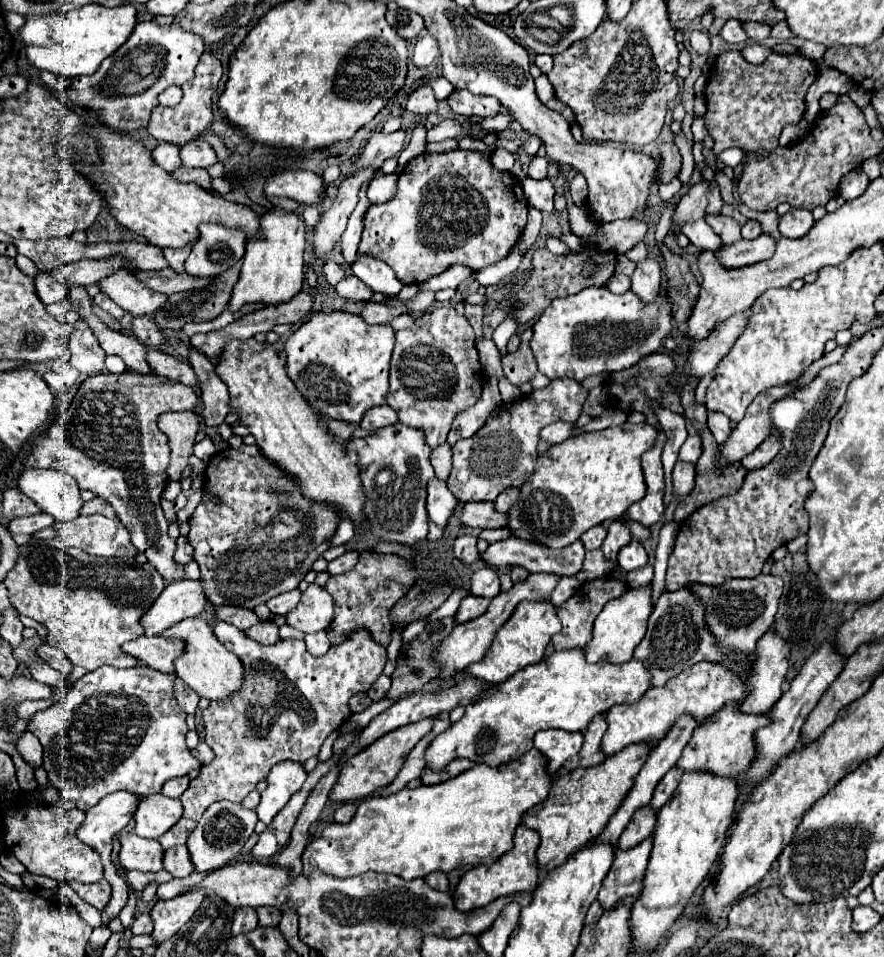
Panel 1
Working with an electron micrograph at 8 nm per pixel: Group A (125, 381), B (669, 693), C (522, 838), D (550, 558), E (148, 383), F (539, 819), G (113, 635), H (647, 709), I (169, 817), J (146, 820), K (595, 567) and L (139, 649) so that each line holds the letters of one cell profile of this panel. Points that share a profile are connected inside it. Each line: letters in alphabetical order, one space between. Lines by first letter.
A E
B H
C
D
F
G
I J
K
L

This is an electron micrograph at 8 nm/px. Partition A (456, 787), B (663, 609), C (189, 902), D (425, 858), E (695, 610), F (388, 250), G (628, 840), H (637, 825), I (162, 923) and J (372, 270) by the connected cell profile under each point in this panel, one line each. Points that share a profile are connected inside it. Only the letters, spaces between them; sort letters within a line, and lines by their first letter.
A D
B E
C I
F
G H
J

